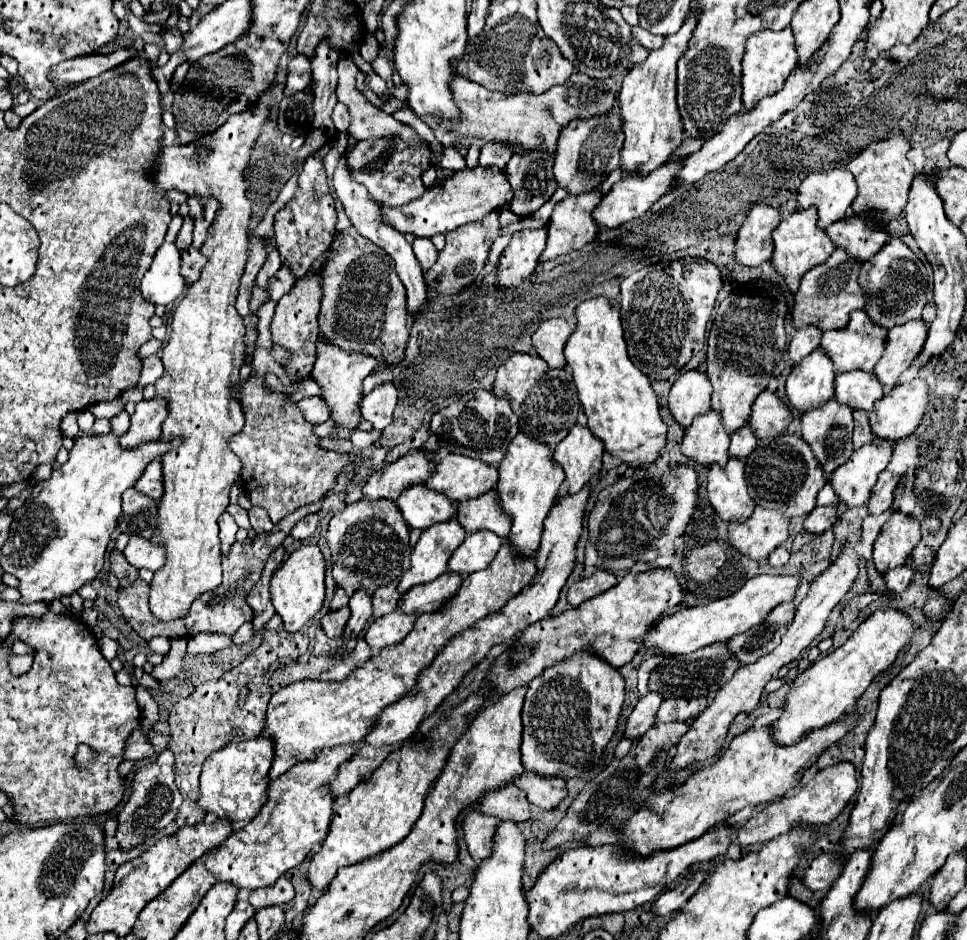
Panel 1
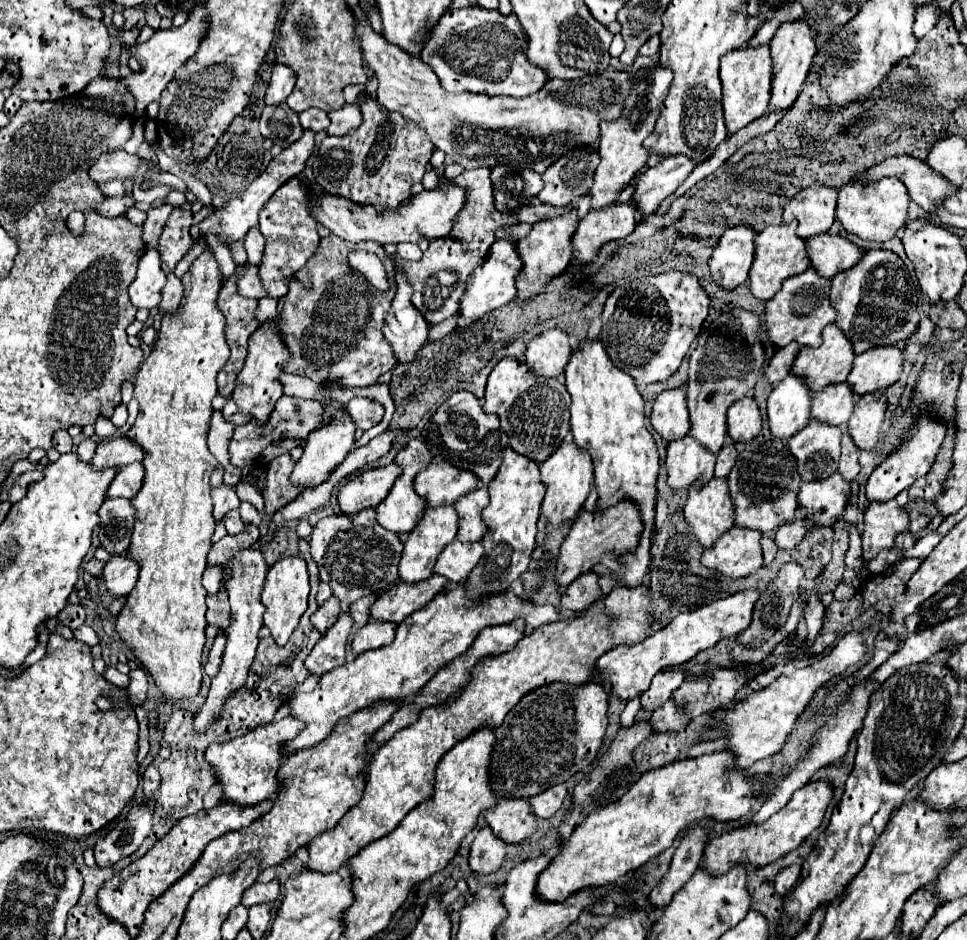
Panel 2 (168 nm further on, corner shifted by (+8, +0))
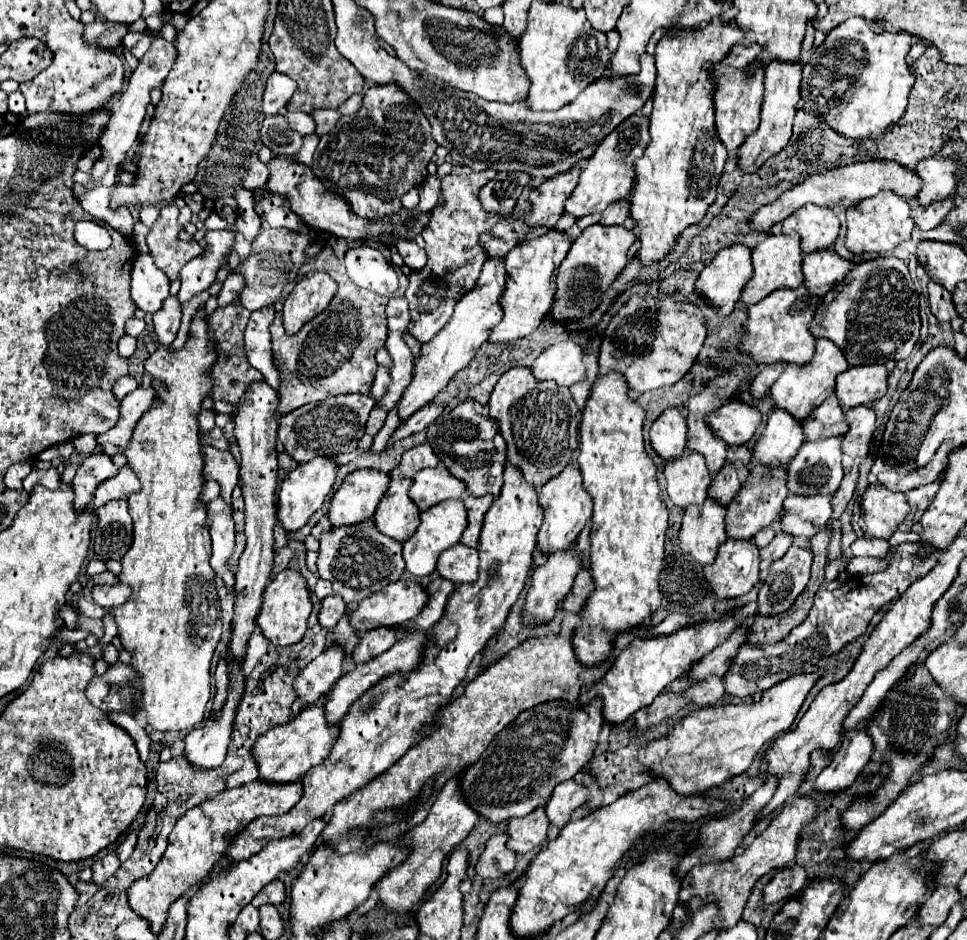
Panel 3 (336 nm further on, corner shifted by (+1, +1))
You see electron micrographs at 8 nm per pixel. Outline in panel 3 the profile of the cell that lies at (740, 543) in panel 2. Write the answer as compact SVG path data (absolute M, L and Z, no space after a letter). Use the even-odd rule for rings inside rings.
M728 539L718 549L714 563L704 565L704 575L718 599L748 593L760 577L760 553L752 541Z

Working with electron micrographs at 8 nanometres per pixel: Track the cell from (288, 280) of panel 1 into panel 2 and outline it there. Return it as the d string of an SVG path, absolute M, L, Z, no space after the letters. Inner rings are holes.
M247 264L245 272L241 276L237 276L237 292L245 298L265 298L267 294L263 292L263 286L259 282L259 274L257 274L257 266Z

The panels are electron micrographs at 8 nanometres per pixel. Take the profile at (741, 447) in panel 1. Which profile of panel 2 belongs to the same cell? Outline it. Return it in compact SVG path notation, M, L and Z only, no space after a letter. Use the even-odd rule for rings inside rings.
M727 444L723 446L723 450L717 454L717 464L715 464L715 478L727 478L733 464L735 464L735 458L737 458L737 452L735 452L735 446L733 444Z

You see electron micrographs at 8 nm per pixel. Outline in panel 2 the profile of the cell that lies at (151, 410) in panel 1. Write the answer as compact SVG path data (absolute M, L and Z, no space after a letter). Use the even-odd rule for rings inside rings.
M113 436L105 442L99 442L95 456L91 458L91 468L107 470L117 466L127 466L137 460L143 460L143 450L125 436Z

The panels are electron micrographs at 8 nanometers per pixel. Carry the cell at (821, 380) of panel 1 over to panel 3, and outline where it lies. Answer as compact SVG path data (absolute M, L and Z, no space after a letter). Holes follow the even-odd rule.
M774 407L772 415L758 439L756 447L752 449L752 463L772 465L772 463L790 463L796 455L800 445L804 443L804 429L802 421L790 415L786 409Z

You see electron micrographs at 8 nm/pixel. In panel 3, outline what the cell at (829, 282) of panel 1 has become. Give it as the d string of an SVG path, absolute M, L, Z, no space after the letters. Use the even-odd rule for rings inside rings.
M806 285L796 289L776 289L772 295L764 297L760 303L748 307L746 337L742 339L742 351L750 353L756 363L808 363L816 351L816 337L810 333L810 323L816 315L822 297L812 295Z

